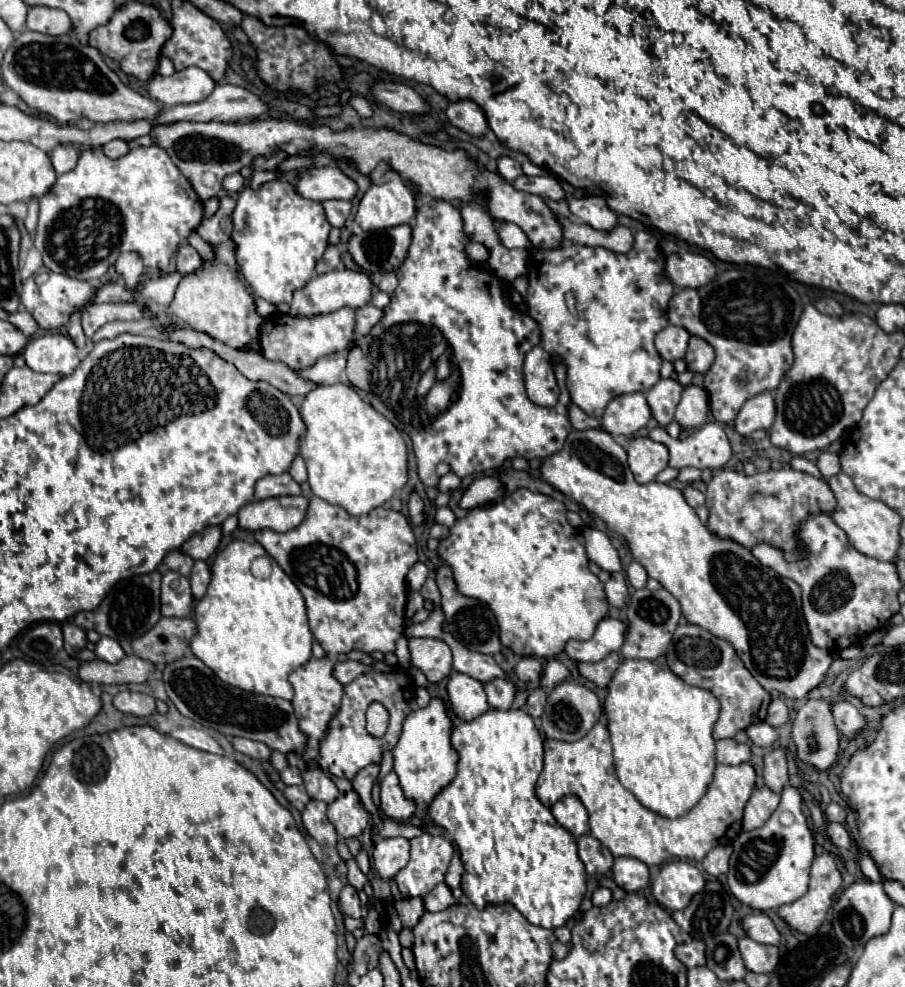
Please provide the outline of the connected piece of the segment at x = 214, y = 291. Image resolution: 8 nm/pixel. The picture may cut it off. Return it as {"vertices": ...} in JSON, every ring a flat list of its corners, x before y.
{"vertices":[[231,195,221,197,217,213,209,219,203,219,201,225,197,227,197,233,201,235,201,239,211,245,215,259,203,261,197,271,185,275,181,279,181,283,175,291,175,299,171,301,171,305,167,309,161,311,161,317,177,317,179,321,187,323,195,331,203,331,229,347,241,349,249,341,259,337,263,317,257,313,255,293,245,283,245,279,237,267,237,259,235,259,237,247,231,239,231,231,233,231,231,213,235,209,235,203,237,201]]}

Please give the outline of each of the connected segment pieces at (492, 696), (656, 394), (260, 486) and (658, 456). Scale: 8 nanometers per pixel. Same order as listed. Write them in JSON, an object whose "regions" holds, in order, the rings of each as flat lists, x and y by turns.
{"regions":[[[493,679,493,681,485,683,483,687,485,687,487,699,489,699,489,707,501,709,501,711,511,709,513,699,515,699,515,685,513,683,509,683,505,679]],[[660,378,649,391,647,391,647,403,651,407,653,417,661,427,667,427,673,421,675,409,683,395,683,385,672,378]],[[267,475,257,481,255,485,255,501,267,499,267,497,277,497,277,495,299,495,299,483,289,475]],[[633,437,627,445,627,455,637,483,651,483,669,461,667,447,649,437]]]}

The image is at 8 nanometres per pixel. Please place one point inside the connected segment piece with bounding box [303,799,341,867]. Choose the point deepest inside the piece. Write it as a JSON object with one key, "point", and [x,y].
{"point":[314,818]}

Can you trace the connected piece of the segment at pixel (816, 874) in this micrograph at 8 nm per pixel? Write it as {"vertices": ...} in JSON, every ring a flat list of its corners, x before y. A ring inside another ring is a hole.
{"vertices":[[829,853,817,855,811,867,809,891,801,899,779,907,777,913,799,933,815,935,831,907,831,897,841,887,841,883,843,879,837,871,835,859]]}

